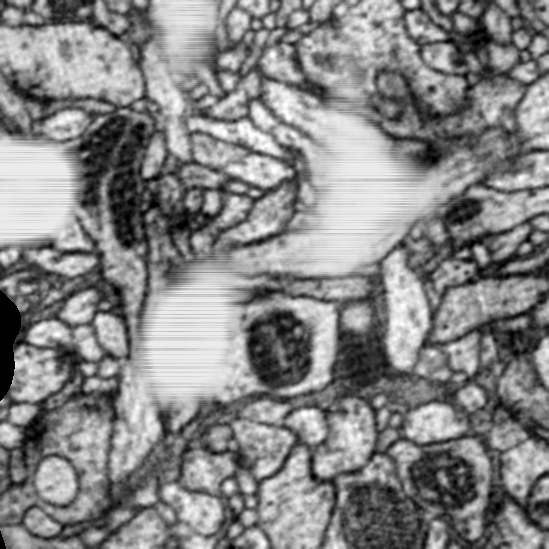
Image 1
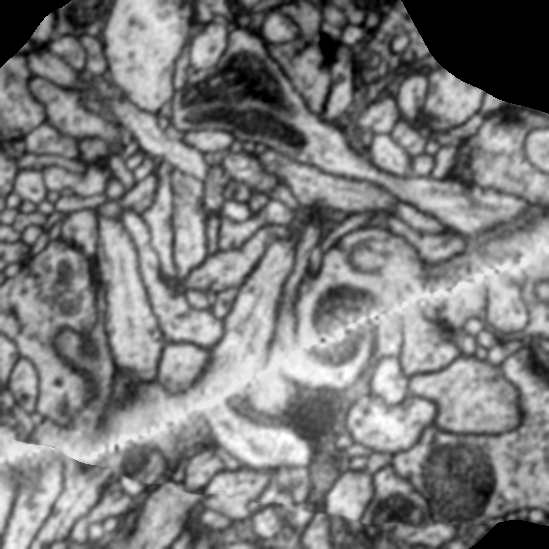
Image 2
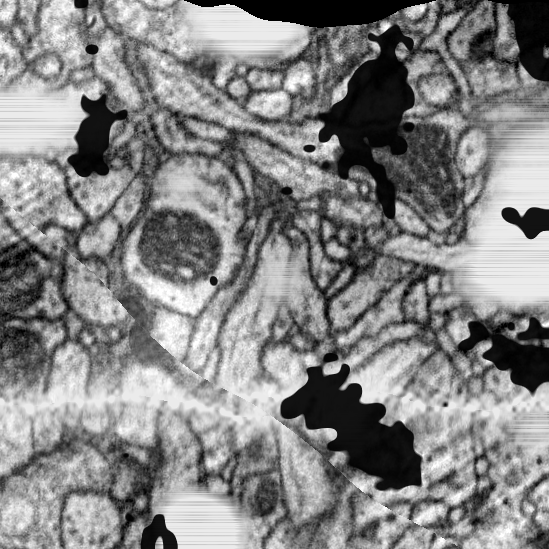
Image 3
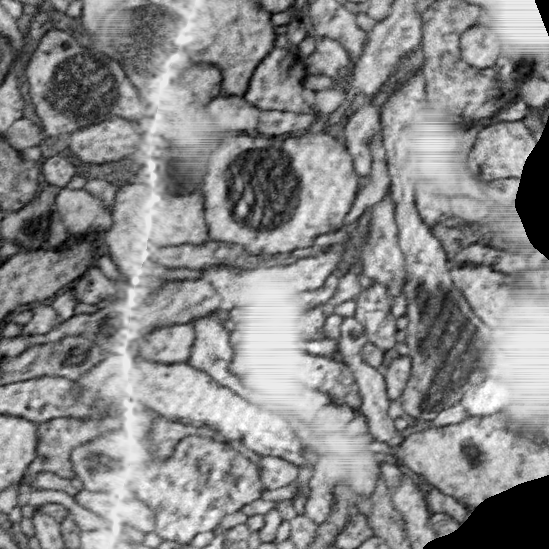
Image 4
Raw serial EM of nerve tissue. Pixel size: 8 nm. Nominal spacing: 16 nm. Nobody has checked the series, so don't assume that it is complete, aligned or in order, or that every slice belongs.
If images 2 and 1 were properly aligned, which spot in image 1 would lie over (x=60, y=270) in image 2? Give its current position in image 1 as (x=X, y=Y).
(x=324, y=56)

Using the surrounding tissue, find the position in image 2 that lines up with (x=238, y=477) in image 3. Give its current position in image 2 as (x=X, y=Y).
(x=169, y=470)

